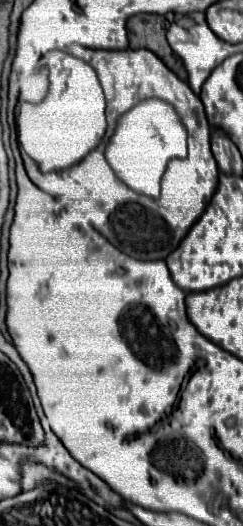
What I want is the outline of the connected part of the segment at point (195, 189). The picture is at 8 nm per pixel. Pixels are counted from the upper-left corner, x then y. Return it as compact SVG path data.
M91 50L89 64L95 68L103 86L107 114L111 120L117 120L121 114L147 98L159 98L171 104L179 114L183 126L187 128L187 158L169 162L167 172L161 180L159 198L147 198L127 188L109 168L109 162L105 160L105 148L89 152L85 160L81 160L73 168L65 168L65 172L47 174L41 174L29 160L29 156L23 156L27 176L43 192L55 196L63 204L81 210L89 218L91 226L121 252L139 260L167 258L177 248L181 238L185 238L187 230L203 214L205 206L217 190L219 170L209 148L211 126L207 122L203 102L151 50Z

